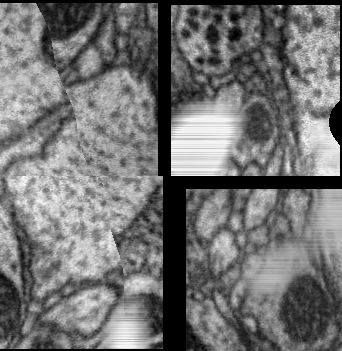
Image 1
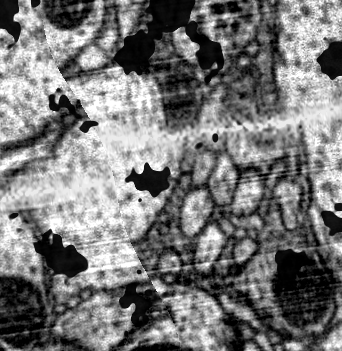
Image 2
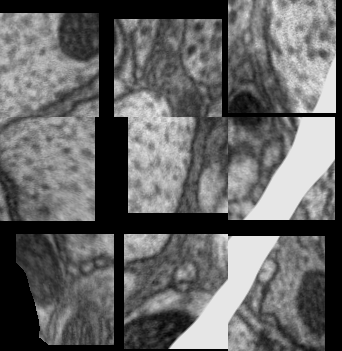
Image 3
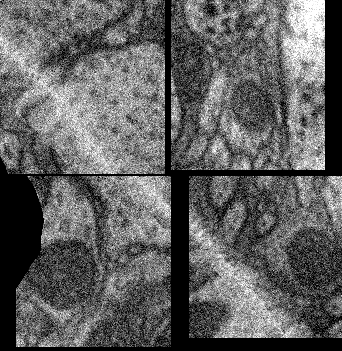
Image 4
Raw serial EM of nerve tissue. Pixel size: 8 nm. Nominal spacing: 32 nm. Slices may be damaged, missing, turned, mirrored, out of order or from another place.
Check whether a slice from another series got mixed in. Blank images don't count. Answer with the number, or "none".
none

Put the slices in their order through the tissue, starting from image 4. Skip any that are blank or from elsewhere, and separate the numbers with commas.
4, 2, 3, 1

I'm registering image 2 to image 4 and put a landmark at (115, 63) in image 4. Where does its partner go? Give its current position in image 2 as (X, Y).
(91, 88)

